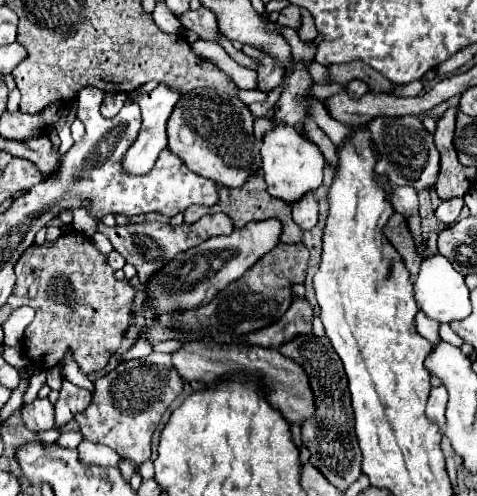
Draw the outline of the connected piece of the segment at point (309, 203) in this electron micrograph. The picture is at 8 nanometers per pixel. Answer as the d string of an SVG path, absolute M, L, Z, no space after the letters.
M312 192L304 194L304 198L300 198L292 204L292 216L294 216L294 222L302 230L310 230L310 228L316 226L316 222L318 222L318 202L314 200Z

